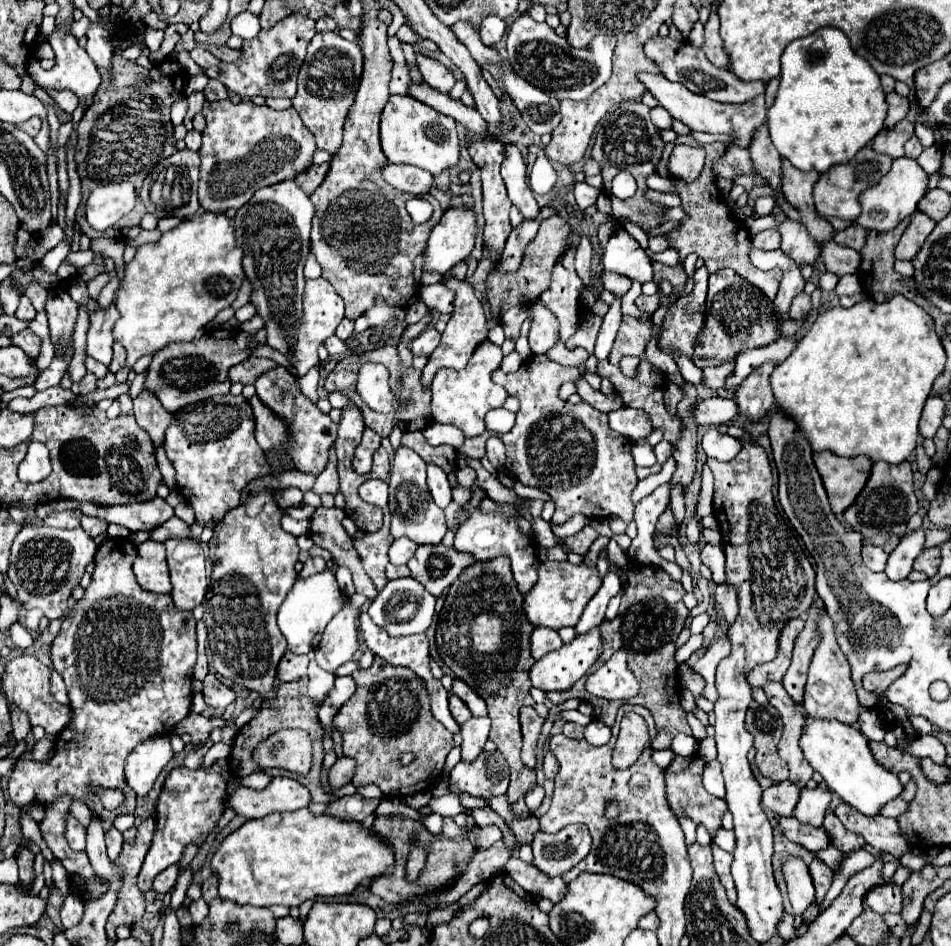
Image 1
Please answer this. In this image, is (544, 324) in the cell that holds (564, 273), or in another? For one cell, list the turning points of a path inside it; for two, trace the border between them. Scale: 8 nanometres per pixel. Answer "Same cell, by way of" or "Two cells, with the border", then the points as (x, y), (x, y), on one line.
Two cells, with the border (538, 300), (540, 300), (540, 302), (547, 309), (549, 309), (549, 311), (551, 311), (553, 315), (555, 315), (557, 321), (559, 322), (558, 341)

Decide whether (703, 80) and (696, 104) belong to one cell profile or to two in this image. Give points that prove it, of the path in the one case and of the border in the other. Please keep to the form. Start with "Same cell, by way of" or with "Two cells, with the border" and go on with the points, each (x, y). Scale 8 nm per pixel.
Two cells, with the border (660, 73), (669, 81), (683, 83), (693, 93), (704, 95), (713, 101), (720, 101), (721, 103), (746, 103), (759, 95), (765, 94)

